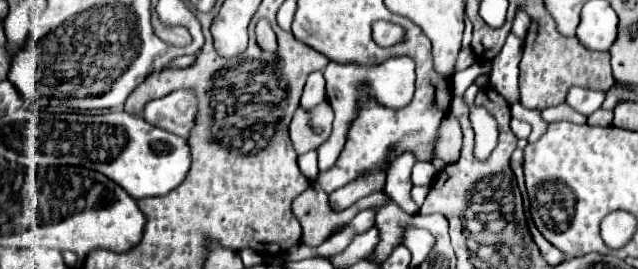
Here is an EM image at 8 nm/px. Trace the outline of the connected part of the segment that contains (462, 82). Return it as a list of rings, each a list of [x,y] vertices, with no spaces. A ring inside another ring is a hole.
[[[474,62],[470,68],[456,72],[452,78],[452,88],[454,88],[454,96],[462,96],[466,92],[466,88],[480,76],[480,74],[490,74],[492,70],[492,62]]]

